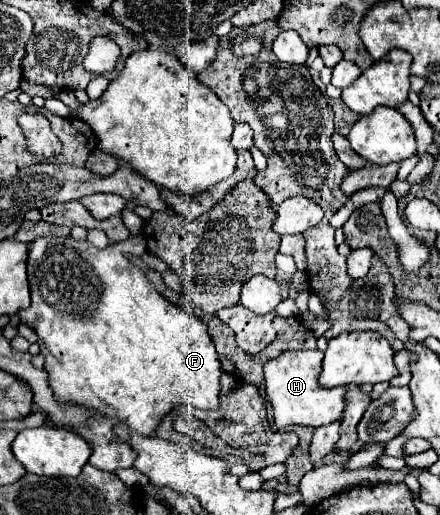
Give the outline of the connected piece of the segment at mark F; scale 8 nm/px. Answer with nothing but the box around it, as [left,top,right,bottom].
[19,235,223,472]

